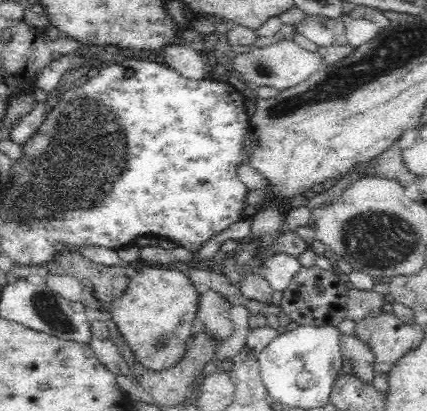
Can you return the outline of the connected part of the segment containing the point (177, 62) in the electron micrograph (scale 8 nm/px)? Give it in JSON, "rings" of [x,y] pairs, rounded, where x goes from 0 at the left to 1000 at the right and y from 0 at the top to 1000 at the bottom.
{"rings":[[[407,105],[382,122],[386,158],[419,173],[438,192],[473,195],[482,187],[482,161],[466,127],[457,127],[433,105]]]}

